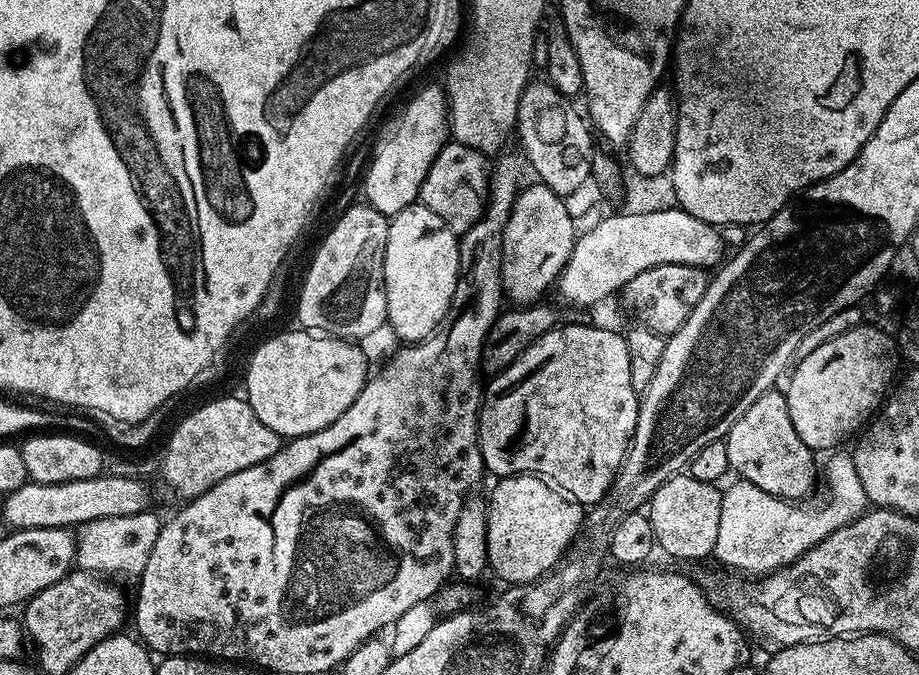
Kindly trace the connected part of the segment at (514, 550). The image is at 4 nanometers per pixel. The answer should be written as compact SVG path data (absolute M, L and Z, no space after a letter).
M535 474L506 476L495 481L488 506L488 563L509 585L530 584L547 576L563 561L580 532L585 505Z

